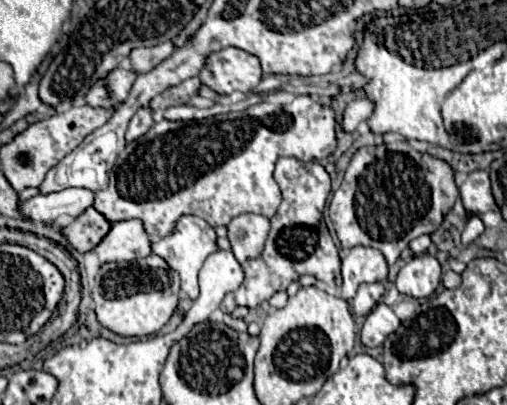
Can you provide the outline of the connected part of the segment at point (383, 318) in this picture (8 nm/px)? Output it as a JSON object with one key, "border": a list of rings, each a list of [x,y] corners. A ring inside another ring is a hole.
{"border":[[[378,303],[366,317],[360,339],[366,347],[378,347],[386,341],[390,333],[394,333],[394,329],[398,329],[398,325],[400,319],[396,317],[396,313],[386,303]]]}

